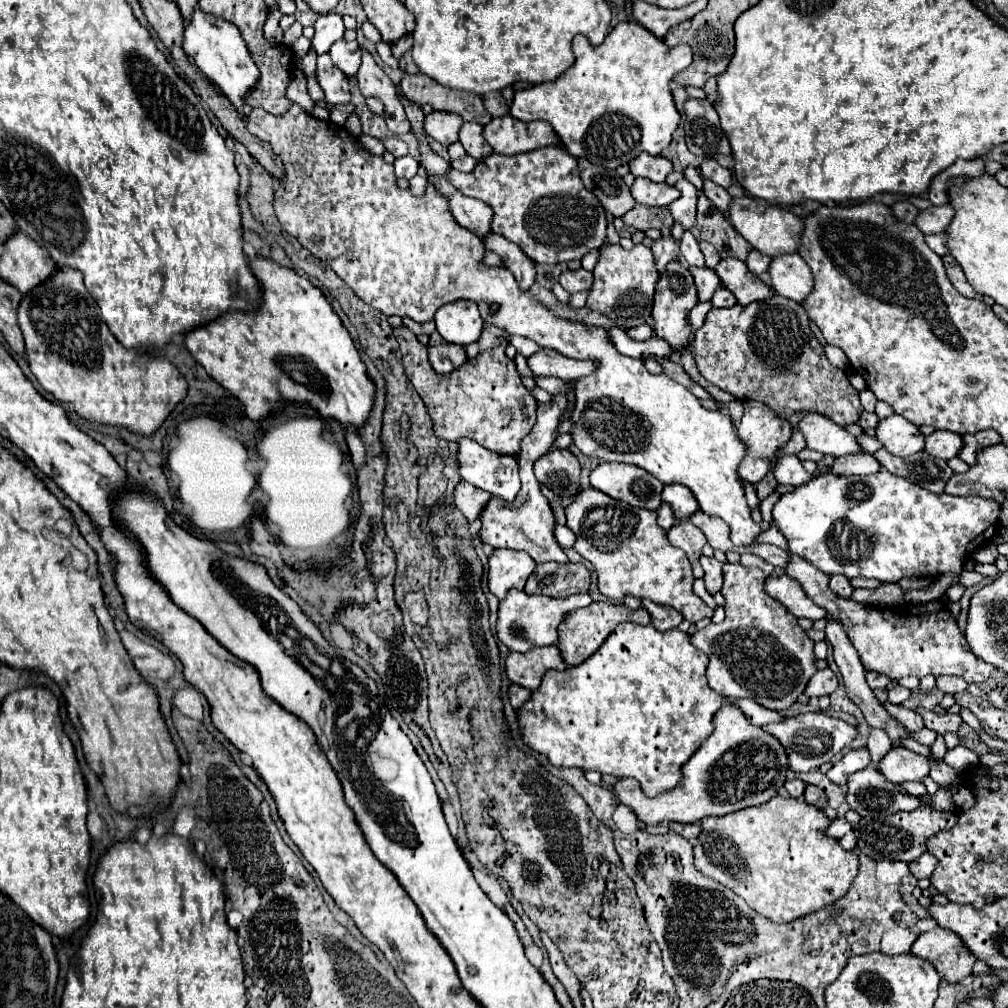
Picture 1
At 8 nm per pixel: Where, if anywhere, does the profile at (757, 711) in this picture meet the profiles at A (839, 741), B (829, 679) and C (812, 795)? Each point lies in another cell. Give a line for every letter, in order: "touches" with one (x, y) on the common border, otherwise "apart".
A: touches (773, 721)
B: apart
C: apart

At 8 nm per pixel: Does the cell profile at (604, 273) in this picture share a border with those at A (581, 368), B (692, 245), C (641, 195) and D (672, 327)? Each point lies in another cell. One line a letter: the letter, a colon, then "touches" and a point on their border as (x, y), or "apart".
A: apart
B: apart
C: apart
D: touches (653, 298)

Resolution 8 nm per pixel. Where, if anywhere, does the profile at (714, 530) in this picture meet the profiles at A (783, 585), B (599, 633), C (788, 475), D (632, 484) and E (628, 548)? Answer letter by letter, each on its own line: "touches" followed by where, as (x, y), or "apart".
A: apart
B: apart
C: apart
D: apart
E: apart

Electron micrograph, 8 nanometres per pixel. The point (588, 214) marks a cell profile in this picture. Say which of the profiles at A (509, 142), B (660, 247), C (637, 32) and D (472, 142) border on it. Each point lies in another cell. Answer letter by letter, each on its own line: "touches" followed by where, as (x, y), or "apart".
A: touches (526, 151)
B: apart
C: touches (568, 152)
D: touches (485, 157)

